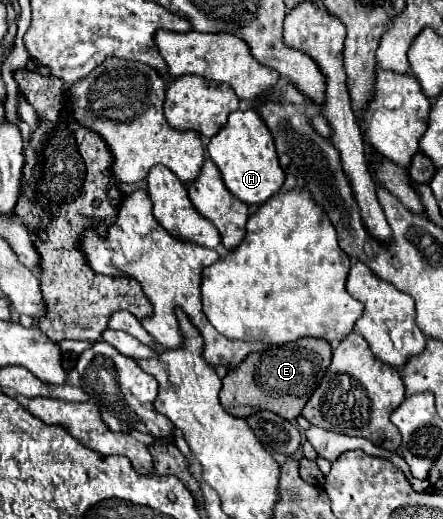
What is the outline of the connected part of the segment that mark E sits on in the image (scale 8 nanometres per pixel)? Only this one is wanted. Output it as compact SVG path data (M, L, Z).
M296 340L292 344L268 346L266 350L252 352L224 376L220 402L232 416L238 418L270 410L286 420L294 420L316 390L316 376L324 376L330 358L332 348L326 340Z

